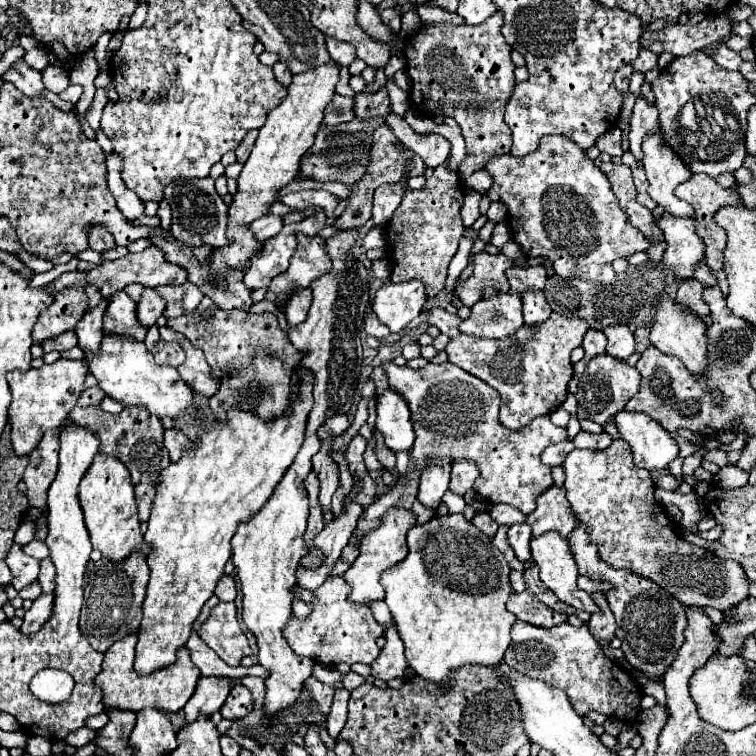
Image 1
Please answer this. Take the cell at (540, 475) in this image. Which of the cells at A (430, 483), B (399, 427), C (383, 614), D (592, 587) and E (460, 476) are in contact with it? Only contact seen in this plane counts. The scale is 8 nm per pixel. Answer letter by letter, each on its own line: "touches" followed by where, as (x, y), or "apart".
A: touches (435, 456)
B: touches (410, 413)
C: apart
D: apart
E: touches (475, 464)

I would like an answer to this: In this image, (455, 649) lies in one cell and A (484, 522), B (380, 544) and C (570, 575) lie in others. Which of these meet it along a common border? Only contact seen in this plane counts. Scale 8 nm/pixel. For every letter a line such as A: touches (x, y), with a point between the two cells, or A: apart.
A: touches (480, 530)
B: touches (395, 564)
C: apart

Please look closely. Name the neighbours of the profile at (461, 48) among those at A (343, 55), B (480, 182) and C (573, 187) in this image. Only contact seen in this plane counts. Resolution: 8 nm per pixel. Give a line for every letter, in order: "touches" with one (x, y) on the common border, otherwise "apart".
A: apart
B: touches (472, 173)
C: touches (495, 157)

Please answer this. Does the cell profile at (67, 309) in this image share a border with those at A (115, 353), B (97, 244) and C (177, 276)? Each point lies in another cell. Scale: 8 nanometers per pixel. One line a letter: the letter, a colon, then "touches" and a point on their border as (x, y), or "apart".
A: apart
B: apart
C: touches (67, 288)

